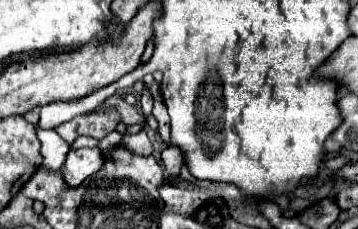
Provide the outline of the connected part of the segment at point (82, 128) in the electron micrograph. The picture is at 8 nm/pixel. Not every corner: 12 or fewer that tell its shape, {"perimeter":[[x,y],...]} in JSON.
{"perimeter":[[87,112],[59,124],[69,144],[77,136],[101,140],[121,122],[119,112]]}

